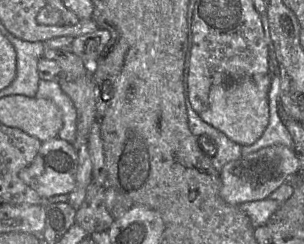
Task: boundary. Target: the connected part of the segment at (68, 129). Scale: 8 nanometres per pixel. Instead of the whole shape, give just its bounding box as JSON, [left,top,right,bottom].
[36,79,77,144]

